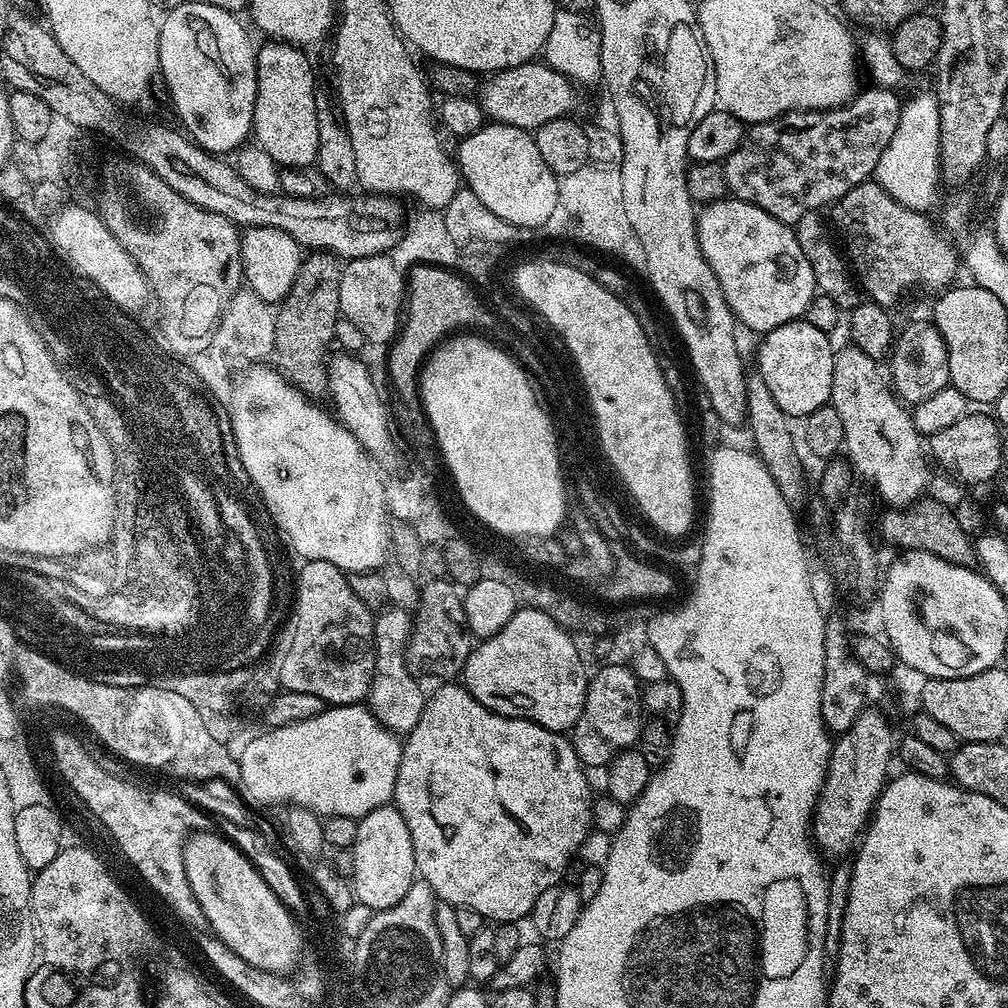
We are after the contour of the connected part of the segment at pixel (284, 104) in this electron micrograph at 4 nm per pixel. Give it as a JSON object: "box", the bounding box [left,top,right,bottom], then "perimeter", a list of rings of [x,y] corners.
{"box":[251,42,318,168],"perimeter":[[[264,42],[256,53],[256,101],[251,135],[278,166],[307,168],[315,165],[318,154],[318,114],[316,113],[316,76],[303,47],[285,42]]]}

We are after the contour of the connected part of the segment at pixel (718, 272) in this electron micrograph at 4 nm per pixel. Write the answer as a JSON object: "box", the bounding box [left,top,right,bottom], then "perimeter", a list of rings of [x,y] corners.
{"box":[696,198,818,334],"perimeter":[[[735,198],[713,200],[699,209],[696,218],[696,237],[704,261],[718,278],[720,289],[732,315],[743,327],[745,324],[752,332],[767,334],[778,326],[789,324],[791,320],[801,319],[806,306],[810,306],[810,302],[818,294],[814,270],[810,270],[810,262],[806,262],[806,254],[802,254],[802,246],[798,246],[795,231],[758,206]]]}

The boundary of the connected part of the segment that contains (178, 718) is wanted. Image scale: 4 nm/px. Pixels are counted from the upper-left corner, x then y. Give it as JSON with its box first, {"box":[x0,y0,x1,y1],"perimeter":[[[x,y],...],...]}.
{"box":[24,656,240,782],"perimeter":[[[32,656],[32,660],[24,660],[24,676],[40,684],[40,692],[36,694],[42,700],[56,700],[56,710],[66,710],[70,715],[77,716],[110,751],[117,752],[132,764],[161,768],[172,776],[186,776],[199,782],[212,779],[236,782],[240,779],[240,765],[234,762],[233,753],[231,756],[225,745],[212,744],[212,736],[204,732],[200,716],[196,716],[196,712],[192,712],[192,708],[188,708],[180,696],[172,696],[172,692],[116,692],[116,688],[97,687],[97,684],[85,683],[85,680],[61,672],[61,668],[47,665],[37,656]]]}

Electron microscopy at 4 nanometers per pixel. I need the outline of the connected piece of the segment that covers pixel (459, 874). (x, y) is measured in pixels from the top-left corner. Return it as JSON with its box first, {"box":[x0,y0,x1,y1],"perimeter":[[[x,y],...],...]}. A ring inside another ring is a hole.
{"box":[392,682,594,924],"perimeter":[[[448,682],[440,688],[436,693],[429,695],[424,701],[424,709],[422,710],[422,718],[418,718],[418,726],[414,726],[412,732],[407,733],[406,739],[403,741],[400,750],[400,765],[398,766],[398,778],[396,779],[396,785],[392,791],[392,800],[394,801],[395,808],[402,814],[402,818],[406,822],[406,826],[410,830],[410,842],[414,846],[414,862],[416,863],[416,871],[419,879],[425,880],[426,883],[431,886],[436,895],[437,901],[451,904],[453,908],[469,908],[470,910],[478,910],[478,914],[484,916],[485,921],[488,922],[499,922],[502,924],[511,924],[513,922],[520,922],[531,913],[534,902],[538,902],[538,898],[542,895],[542,890],[550,890],[550,886],[561,883],[565,879],[569,864],[573,863],[576,851],[584,844],[584,839],[588,836],[588,828],[593,827],[592,823],[592,802],[594,799],[594,792],[588,789],[588,776],[589,773],[586,771],[583,764],[580,763],[579,758],[576,756],[576,751],[572,749],[572,741],[567,735],[559,732],[551,732],[546,730],[542,726],[538,726],[534,722],[529,720],[519,720],[513,716],[503,716],[497,712],[492,712],[486,706],[482,706],[480,703],[473,698],[468,689],[461,686],[456,682]]]}

